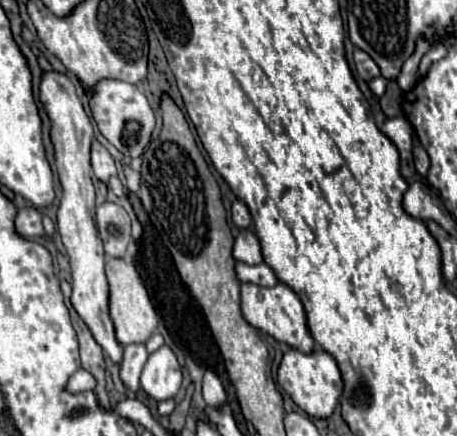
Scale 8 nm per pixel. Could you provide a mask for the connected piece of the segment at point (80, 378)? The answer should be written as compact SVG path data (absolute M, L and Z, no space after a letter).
M77 370L73 376L71 376L71 380L69 380L69 384L67 384L67 388L71 388L71 392L81 392L81 390L95 390L95 386L97 386L97 380L93 378L93 374L91 372L87 372L87 370Z

